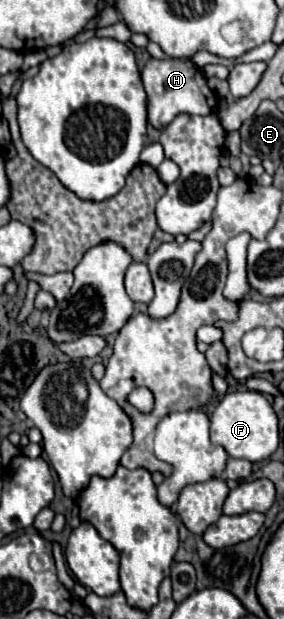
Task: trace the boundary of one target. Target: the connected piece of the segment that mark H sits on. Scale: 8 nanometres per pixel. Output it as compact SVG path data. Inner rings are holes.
M149 59L141 71L143 85L149 97L149 123L155 129L165 129L177 115L211 115L217 109L217 97L209 89L207 79L199 67L193 67L189 59Z

